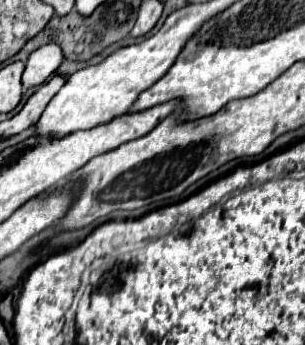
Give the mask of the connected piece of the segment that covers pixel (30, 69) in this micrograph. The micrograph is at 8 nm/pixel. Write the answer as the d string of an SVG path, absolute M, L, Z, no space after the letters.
M50 42L36 48L26 60L26 68L22 74L24 88L34 88L44 84L58 70L60 62L62 62L62 50L58 44Z

